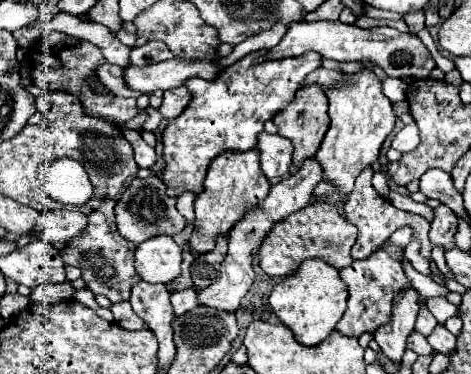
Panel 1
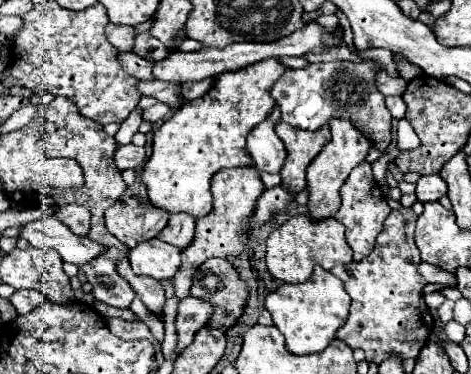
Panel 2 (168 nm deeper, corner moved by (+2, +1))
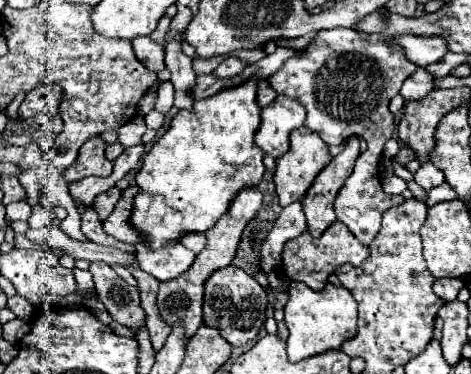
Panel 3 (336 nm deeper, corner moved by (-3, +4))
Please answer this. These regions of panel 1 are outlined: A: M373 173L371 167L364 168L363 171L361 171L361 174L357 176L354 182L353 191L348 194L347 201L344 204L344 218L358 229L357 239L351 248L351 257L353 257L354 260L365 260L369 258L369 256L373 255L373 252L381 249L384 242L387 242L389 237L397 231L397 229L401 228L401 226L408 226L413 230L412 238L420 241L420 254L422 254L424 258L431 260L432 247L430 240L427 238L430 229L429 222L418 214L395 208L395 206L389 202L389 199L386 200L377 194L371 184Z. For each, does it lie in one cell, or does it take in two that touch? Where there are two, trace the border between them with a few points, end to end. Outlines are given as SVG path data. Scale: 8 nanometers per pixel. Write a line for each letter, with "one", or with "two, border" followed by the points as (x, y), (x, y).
A: one

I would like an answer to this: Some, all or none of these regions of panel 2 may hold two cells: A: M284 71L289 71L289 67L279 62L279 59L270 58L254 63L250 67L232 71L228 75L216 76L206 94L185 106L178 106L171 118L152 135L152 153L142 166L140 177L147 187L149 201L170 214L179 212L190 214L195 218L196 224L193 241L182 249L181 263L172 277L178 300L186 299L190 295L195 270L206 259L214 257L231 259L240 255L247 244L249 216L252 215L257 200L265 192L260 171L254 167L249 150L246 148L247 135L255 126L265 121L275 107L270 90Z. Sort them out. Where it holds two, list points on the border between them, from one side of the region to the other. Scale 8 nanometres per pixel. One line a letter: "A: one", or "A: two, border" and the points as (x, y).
A: two, border (253, 166), (220, 169), (210, 179), (210, 211), (195, 218)

